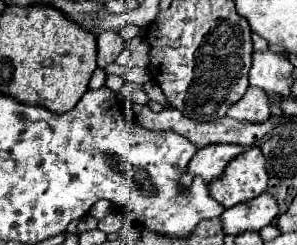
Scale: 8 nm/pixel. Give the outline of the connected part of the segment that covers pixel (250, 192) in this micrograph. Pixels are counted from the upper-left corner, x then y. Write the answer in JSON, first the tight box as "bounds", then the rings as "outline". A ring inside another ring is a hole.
{"bounds":[208,146,268,208],"outline":[[[252,146],[226,164],[224,172],[208,184],[208,192],[224,208],[232,208],[238,202],[248,202],[260,196],[266,184],[268,174],[264,156],[258,146]]]}

